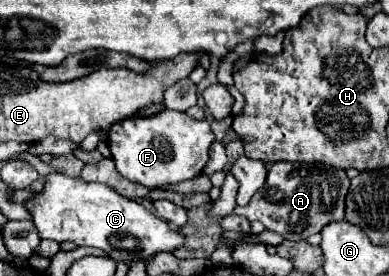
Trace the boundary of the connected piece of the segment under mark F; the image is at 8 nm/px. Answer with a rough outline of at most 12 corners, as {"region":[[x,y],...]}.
{"region":[[163,110],[107,132],[117,170],[147,188],[199,176],[207,120]]}

